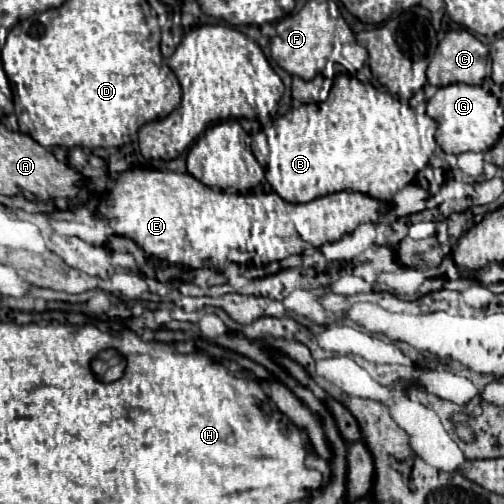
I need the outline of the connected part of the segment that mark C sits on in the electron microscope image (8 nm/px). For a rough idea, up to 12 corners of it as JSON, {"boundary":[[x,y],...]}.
{"boundary":[[466,30],[438,44],[426,76],[432,86],[480,86],[488,48]]}

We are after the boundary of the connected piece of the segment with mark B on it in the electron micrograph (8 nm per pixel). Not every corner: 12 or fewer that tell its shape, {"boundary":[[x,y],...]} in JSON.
{"boundary":[[349,74],[252,136],[286,202],[390,202],[436,122]]}

